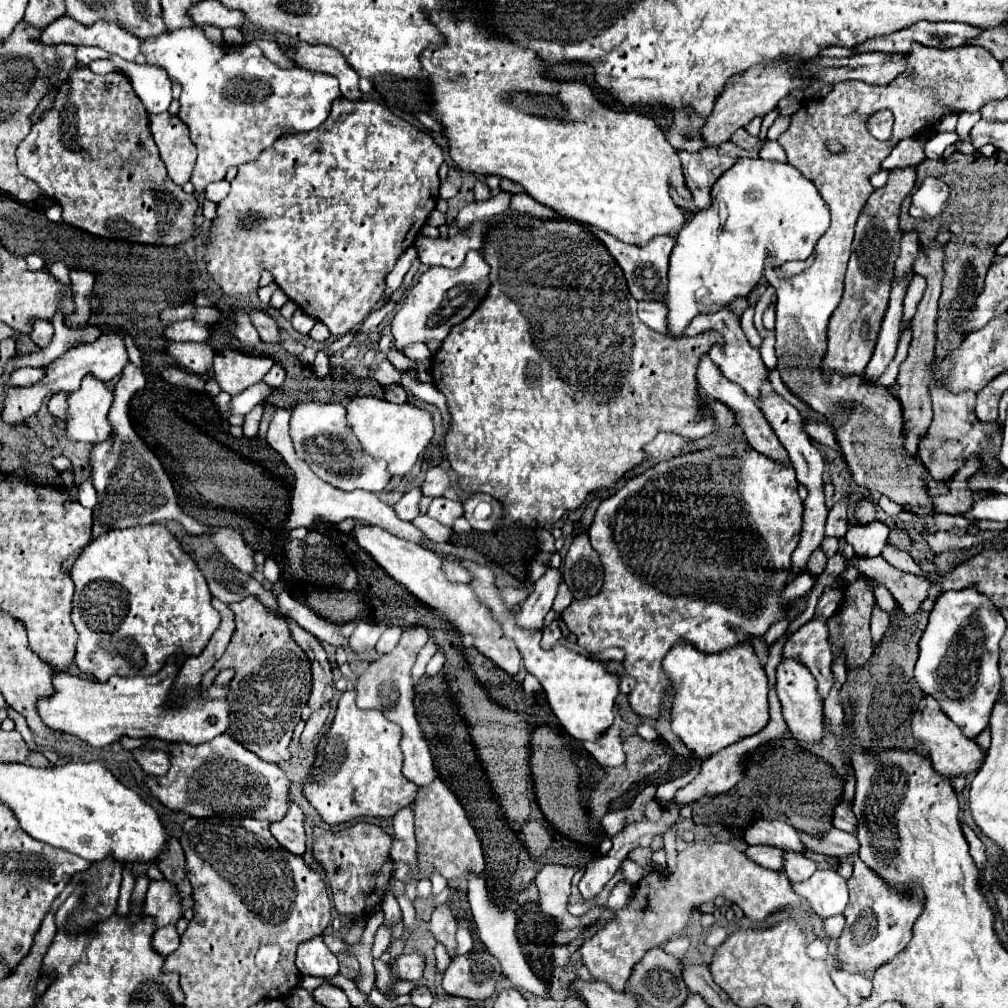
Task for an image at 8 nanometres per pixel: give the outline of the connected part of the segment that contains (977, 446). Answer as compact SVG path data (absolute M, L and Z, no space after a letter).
M931 388L933 398L933 424L927 434L919 442L919 458L925 462L929 474L937 482L949 482L967 462L969 456L977 456L981 460L981 468L985 474L993 470L1005 470L1003 464L997 462L997 454L1003 442L1003 430L997 420L981 422L975 416L975 392L959 392L953 394L943 388Z

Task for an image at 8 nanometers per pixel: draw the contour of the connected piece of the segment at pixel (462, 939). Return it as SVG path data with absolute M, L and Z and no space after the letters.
M463 926L457 928L457 944L457 954L469 954L473 950L473 938Z

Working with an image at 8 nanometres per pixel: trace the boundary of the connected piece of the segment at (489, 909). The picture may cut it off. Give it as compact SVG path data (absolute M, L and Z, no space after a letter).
M469 876L467 878L467 894L469 894L469 904L471 904L471 912L477 924L477 932L481 942L485 944L487 952L491 952L491 956L495 956L503 968L503 974L513 982L513 986L523 988L527 992L545 996L547 994L547 986L531 972L529 964L525 962L525 956L521 952L520 943L517 942L516 934L516 916L513 906L510 904L493 904L491 894L485 886L485 876Z

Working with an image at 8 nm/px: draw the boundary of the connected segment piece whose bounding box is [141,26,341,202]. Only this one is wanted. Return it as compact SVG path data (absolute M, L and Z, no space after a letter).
M197 26L177 28L175 32L151 36L141 42L141 52L145 54L147 64L163 68L169 80L179 82L183 88L179 98L179 118L189 128L189 136L197 146L197 164L189 180L193 184L193 196L197 196L197 202L203 200L201 194L207 188L207 184L223 180L227 168L255 160L261 154L261 150L269 148L279 136L311 132L319 128L327 120L333 100L341 96L339 82L329 74L315 74L297 68L279 68L261 52L257 44L221 46L211 42L205 36L205 32Z

